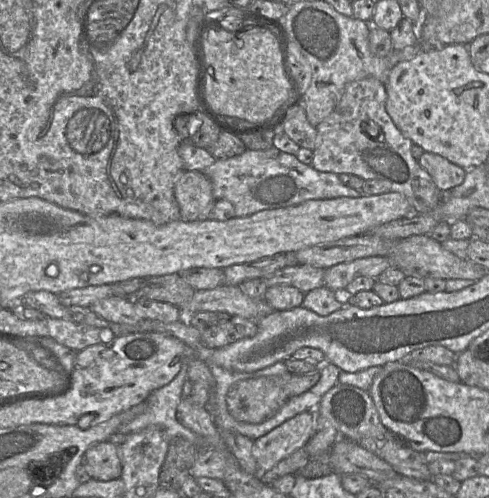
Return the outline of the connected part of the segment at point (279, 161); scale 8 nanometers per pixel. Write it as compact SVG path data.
M276 147L268 150L249 150L228 158L217 159L202 171L212 182L215 200L227 200L234 206L235 217L246 217L262 210L274 210L299 205L307 200L356 198L361 191L344 185L332 172L320 172L300 162L296 155L280 151Z

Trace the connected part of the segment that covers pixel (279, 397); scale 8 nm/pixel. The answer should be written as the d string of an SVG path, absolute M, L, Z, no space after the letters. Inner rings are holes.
M320 370L308 374L261 376L240 380L234 383L226 394L226 403L230 415L239 422L258 424L272 417L290 398L298 396L312 388L320 379Z

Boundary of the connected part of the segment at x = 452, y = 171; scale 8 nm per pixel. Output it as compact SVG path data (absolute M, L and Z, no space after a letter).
M424 152L419 158L420 166L432 177L440 191L459 186L463 183L466 170L446 158L429 152Z

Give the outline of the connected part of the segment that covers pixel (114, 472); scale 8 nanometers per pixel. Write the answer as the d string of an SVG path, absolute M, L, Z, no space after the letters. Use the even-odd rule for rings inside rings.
M108 441L92 445L84 454L84 465L94 480L110 481L120 478L122 463L119 446Z

